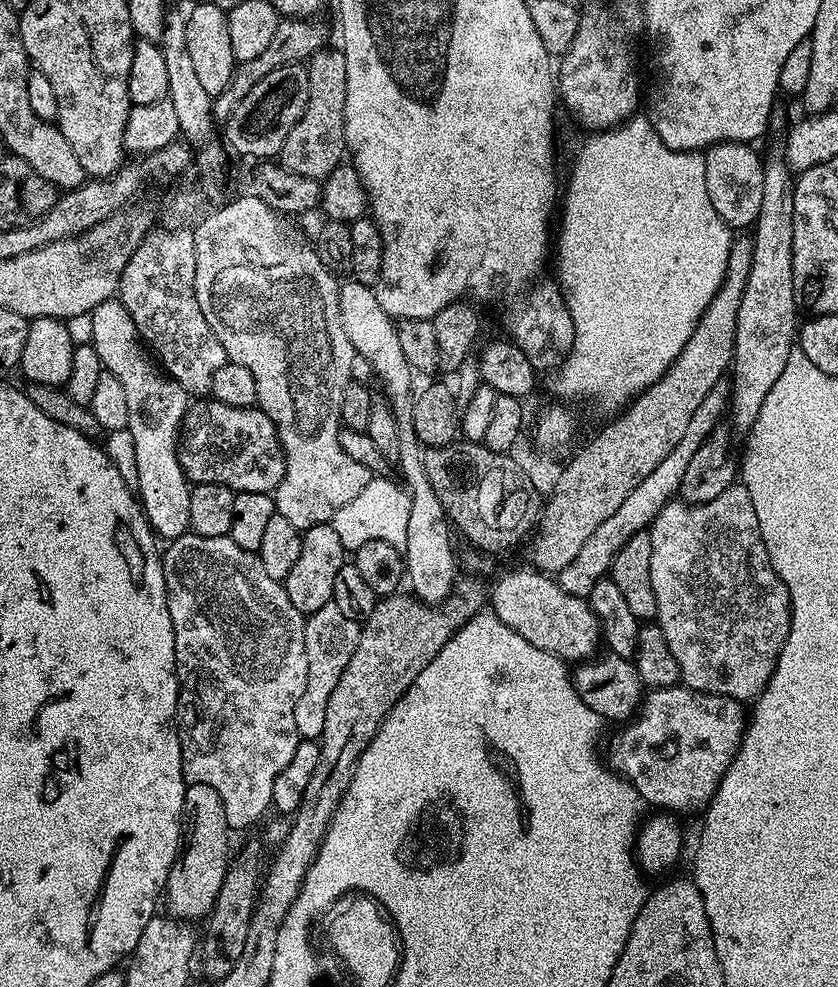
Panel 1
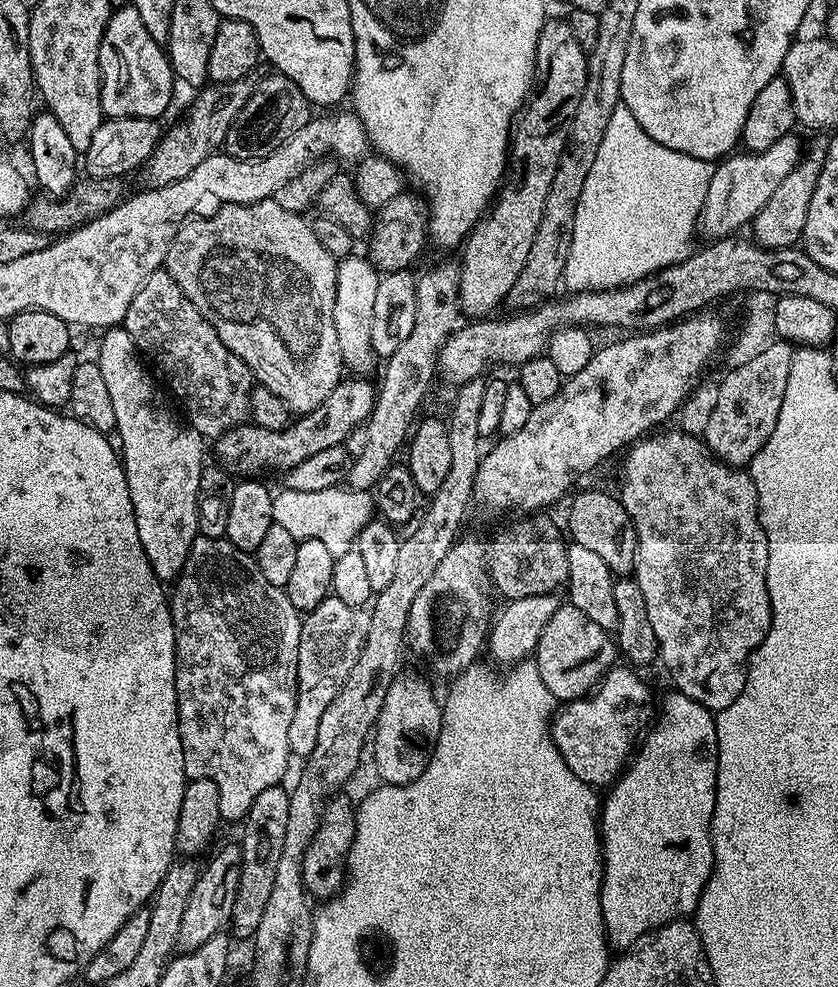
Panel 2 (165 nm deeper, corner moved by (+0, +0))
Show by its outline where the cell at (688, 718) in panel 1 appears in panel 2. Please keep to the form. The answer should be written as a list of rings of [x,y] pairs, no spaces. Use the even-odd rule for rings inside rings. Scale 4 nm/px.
[[[614,666],[588,695],[567,701],[557,711],[552,722],[552,737],[570,770],[582,782],[597,789],[609,787],[624,771],[638,744],[636,719],[648,716],[652,692],[642,677],[636,676],[632,666]]]

